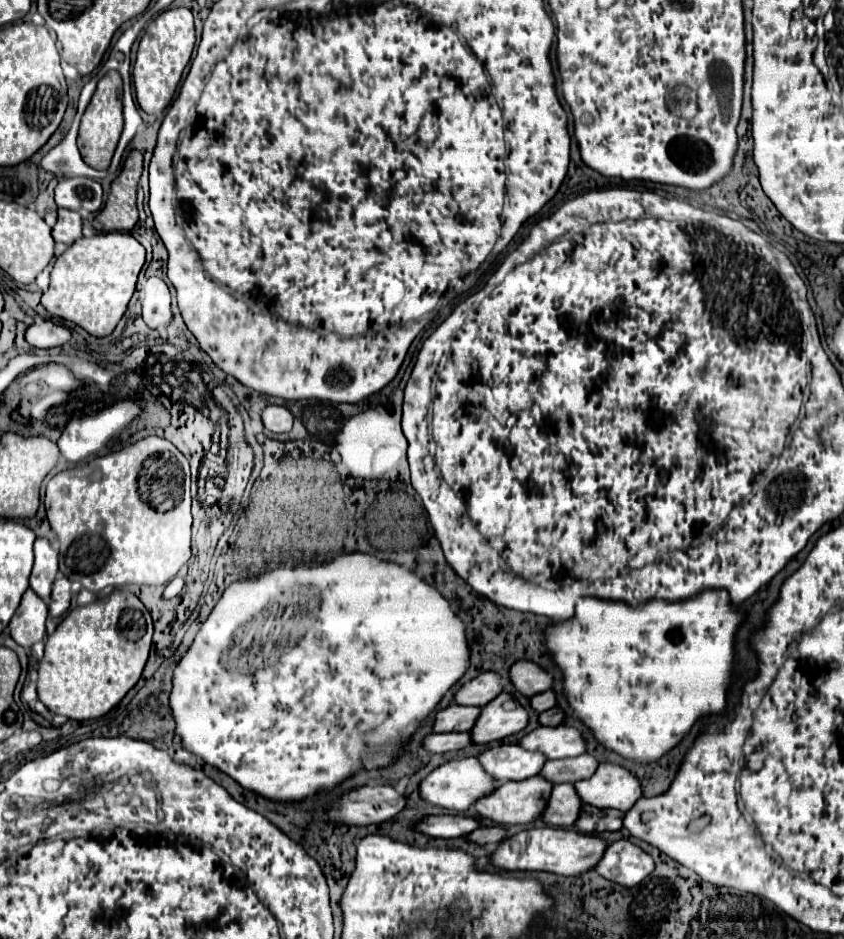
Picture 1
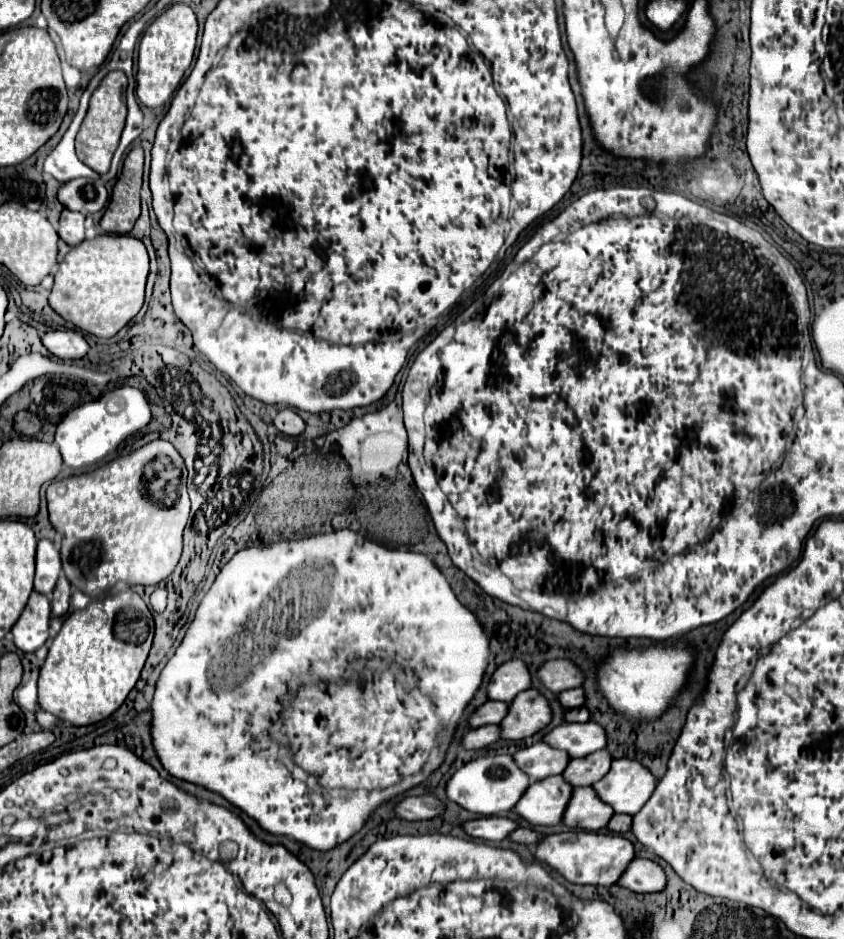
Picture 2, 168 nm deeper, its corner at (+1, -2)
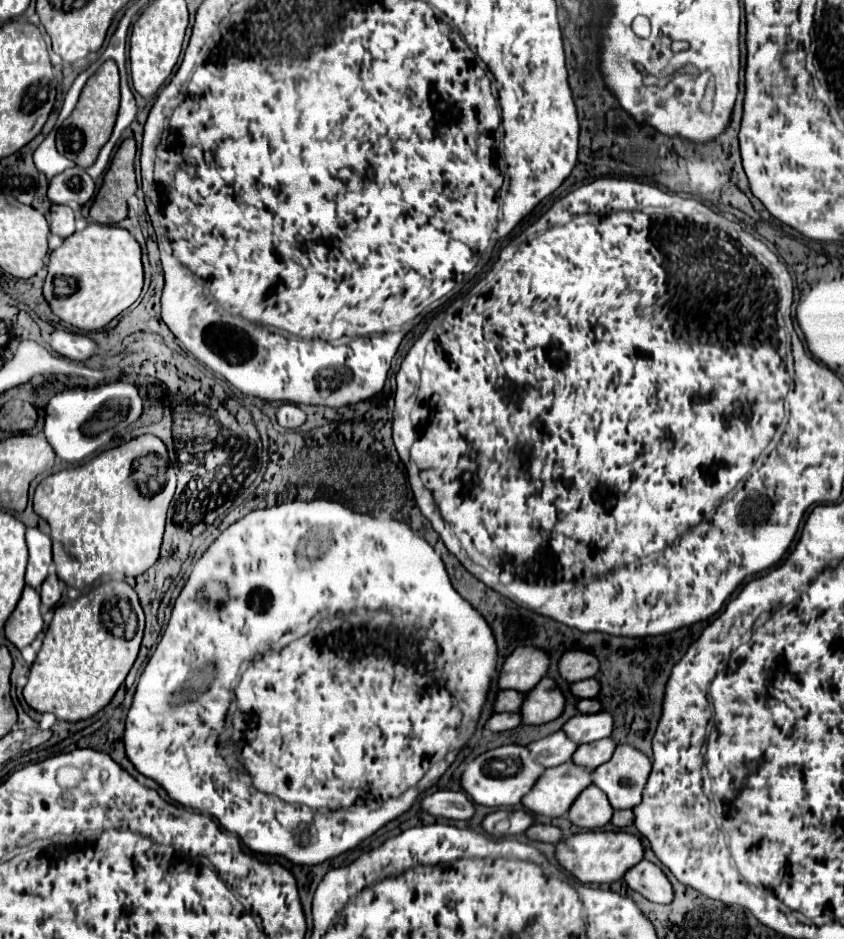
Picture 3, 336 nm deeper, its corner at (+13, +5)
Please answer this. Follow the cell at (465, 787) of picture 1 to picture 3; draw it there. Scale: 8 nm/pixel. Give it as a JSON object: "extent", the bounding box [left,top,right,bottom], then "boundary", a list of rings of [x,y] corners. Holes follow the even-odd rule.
{"extent":[462,744,544,806],"boundary":[[[508,744],[508,746],[488,750],[486,754],[480,754],[476,760],[472,760],[462,774],[462,788],[466,794],[472,796],[476,804],[516,806],[522,802],[524,794],[536,784],[542,772],[544,772],[544,766],[536,764],[536,760],[530,756],[526,746]]]}

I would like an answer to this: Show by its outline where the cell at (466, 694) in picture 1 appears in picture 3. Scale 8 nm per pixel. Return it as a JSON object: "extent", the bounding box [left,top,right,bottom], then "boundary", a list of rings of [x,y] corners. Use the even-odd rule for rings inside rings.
{"extent":[500,646,550,692],"boundary":[[[536,646],[516,648],[504,662],[500,672],[500,688],[512,688],[516,692],[530,692],[550,668],[550,654]]]}

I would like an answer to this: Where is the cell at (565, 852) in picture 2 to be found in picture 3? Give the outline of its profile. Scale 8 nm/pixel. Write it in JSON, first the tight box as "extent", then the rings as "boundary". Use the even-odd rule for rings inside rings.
{"extent":[556,830,644,884],"boundary":[[[590,830],[582,834],[574,834],[556,844],[556,858],[558,862],[574,874],[580,882],[604,884],[616,882],[628,872],[628,868],[636,866],[644,858],[644,846],[638,836],[622,830]]]}

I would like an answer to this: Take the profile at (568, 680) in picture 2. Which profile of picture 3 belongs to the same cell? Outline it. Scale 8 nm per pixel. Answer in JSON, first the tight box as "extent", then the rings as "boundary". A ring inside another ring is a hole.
{"extent":[558,650,600,682],"boundary":[[[570,650],[560,658],[558,672],[568,682],[580,682],[586,678],[594,678],[600,670],[600,662],[594,654],[584,650]]]}

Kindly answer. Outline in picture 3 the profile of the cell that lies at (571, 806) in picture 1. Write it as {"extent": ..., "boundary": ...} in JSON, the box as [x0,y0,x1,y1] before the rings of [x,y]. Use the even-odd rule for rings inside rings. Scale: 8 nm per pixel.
{"extent":[568,786,614,828],"boundary":[[[590,786],[586,788],[576,802],[572,804],[568,818],[572,824],[580,826],[580,828],[602,828],[612,820],[614,808],[608,802],[608,796],[604,796],[604,792],[600,792],[600,788]]]}

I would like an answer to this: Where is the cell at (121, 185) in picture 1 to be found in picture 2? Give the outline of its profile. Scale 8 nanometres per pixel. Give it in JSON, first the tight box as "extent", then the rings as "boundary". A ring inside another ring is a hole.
{"extent":[100,147,144,233],"boundary":[[[134,147],[124,159],[122,173],[112,189],[112,199],[100,219],[100,227],[106,233],[130,233],[140,217],[140,187],[142,187],[144,151]]]}

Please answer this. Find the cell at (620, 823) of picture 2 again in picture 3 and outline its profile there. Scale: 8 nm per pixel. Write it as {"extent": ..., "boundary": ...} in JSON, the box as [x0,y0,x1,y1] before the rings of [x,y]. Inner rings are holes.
{"extent":[612,810,634,828],"boundary":[[[616,810],[612,816],[612,826],[616,828],[626,828],[634,824],[634,812],[632,810]]]}

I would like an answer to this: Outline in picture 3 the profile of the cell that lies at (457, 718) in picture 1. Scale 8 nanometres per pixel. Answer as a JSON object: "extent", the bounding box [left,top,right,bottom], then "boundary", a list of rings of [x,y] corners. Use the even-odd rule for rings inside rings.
{"extent":[494,690,524,712],"boundary":[[[500,690],[494,710],[496,712],[520,712],[520,706],[524,702],[524,694],[514,690]]]}

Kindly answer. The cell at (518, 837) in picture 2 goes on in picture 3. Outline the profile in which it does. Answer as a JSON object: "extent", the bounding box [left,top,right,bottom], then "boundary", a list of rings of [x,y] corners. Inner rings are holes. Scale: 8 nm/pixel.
{"extent":[526,824,564,844],"boundary":[[[534,824],[528,828],[526,836],[530,840],[540,840],[540,842],[550,842],[550,844],[564,840],[564,832],[552,824]]]}

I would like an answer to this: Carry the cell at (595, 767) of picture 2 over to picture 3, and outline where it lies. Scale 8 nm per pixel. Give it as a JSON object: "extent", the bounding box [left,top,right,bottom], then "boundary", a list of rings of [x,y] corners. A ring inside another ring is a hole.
{"extent":[574,738,616,770],"boundary":[[[602,738],[600,742],[592,742],[592,744],[582,744],[576,754],[574,754],[574,762],[580,766],[586,766],[590,770],[596,770],[600,764],[608,762],[612,758],[612,752],[616,750],[616,742],[612,738]]]}

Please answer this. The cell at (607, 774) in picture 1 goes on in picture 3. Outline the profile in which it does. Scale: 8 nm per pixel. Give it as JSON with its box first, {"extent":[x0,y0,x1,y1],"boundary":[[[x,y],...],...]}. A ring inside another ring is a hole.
{"extent":[592,744,652,808],"boundary":[[[620,744],[610,762],[598,766],[592,774],[594,786],[608,794],[612,808],[634,808],[642,802],[642,792],[652,770],[646,754]]]}

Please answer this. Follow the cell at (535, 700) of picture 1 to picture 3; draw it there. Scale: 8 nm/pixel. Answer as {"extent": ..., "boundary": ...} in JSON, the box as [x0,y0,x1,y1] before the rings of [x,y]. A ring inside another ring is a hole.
{"extent":[570,678,600,698],"boundary":[[[590,678],[584,682],[574,682],[570,686],[570,690],[578,698],[596,698],[600,694],[600,682],[596,678]]]}

